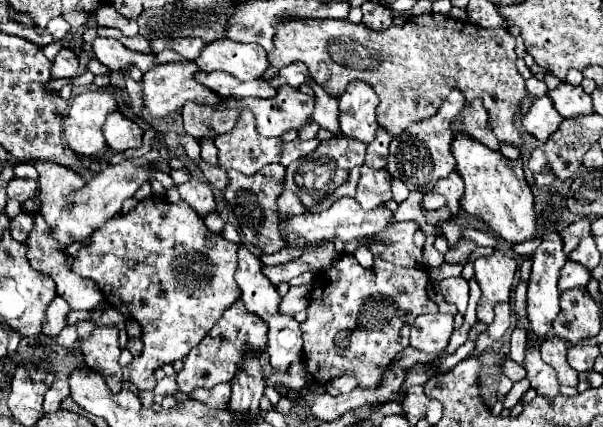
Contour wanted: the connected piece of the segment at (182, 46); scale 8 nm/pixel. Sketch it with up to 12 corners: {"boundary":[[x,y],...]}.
{"boundary":[[150,38],[154,54],[174,50],[196,60],[204,42],[200,38]]}

